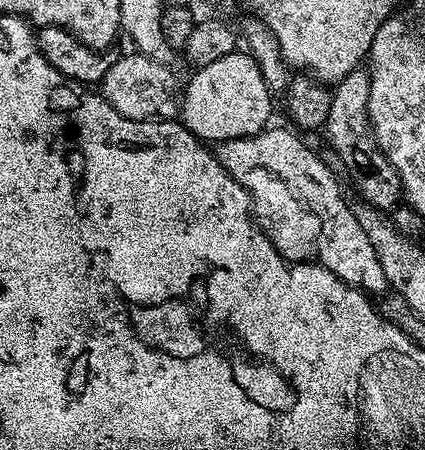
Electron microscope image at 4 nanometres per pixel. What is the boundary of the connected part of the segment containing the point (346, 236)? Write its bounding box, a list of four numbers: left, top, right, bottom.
[217,126,387,294]

